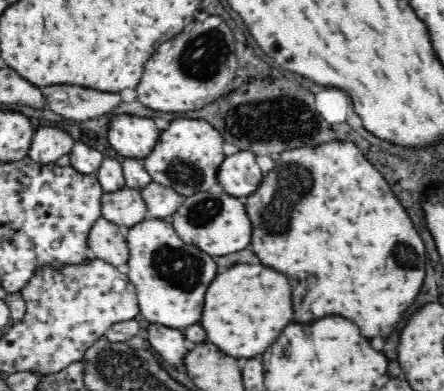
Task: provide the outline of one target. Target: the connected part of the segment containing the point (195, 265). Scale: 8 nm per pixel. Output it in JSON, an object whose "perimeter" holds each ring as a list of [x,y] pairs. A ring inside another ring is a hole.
{"perimeter":[[[146,218],[127,231],[127,241],[131,246],[131,260],[125,271],[135,286],[142,316],[150,323],[181,331],[190,329],[190,326],[194,326],[194,324],[200,324],[202,312],[204,312],[204,294],[206,294],[210,282],[218,274],[216,260],[210,254],[206,254],[204,250],[198,250],[195,243],[186,242],[175,231],[173,223],[166,222],[164,219]]]}

